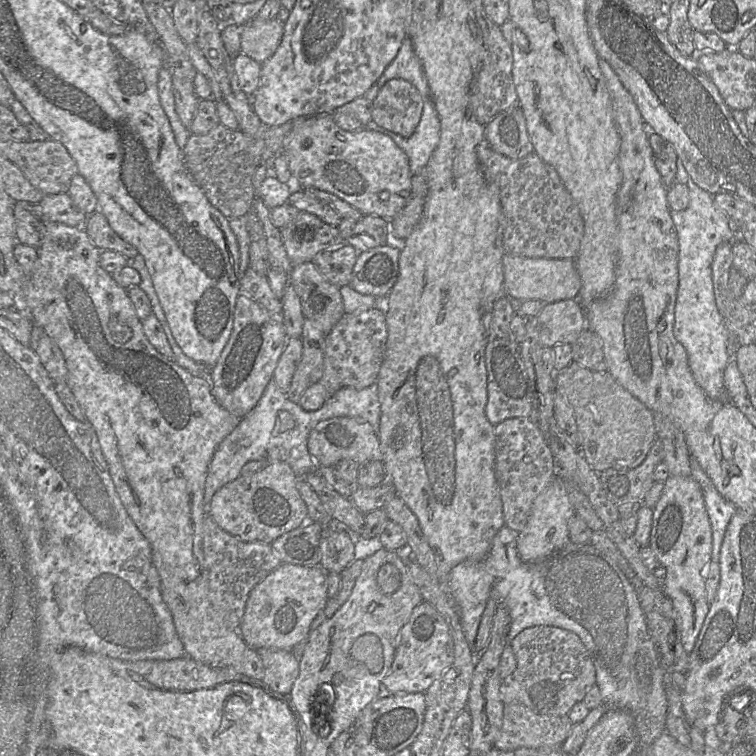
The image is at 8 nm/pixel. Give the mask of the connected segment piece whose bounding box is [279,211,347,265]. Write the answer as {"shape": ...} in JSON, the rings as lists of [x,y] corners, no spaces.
{"shape":[[[300,211],[299,214],[283,227],[279,228],[287,255],[293,265],[313,261],[314,257],[321,251],[330,247],[347,244],[341,236],[338,227],[322,221],[318,216]]]}

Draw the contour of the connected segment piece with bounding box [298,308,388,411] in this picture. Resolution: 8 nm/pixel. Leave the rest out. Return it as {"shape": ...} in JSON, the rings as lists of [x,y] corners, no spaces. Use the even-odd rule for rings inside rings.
{"shape":[[[358,309],[353,313],[345,313],[326,335],[323,375],[303,392],[298,402],[301,408],[317,411],[342,387],[360,390],[377,382],[387,337],[386,316],[382,309]]]}

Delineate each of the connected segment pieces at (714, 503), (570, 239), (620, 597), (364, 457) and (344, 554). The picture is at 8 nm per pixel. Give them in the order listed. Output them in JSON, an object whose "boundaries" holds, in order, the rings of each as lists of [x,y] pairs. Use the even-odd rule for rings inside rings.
{"boundaries":[[[[690,456],[692,477],[699,483],[712,529],[711,561],[719,561],[727,526],[735,514],[735,505],[721,495],[695,458]]],[[[486,139],[477,145],[476,154],[483,176],[499,188],[500,202],[505,216],[503,233],[505,253],[525,258],[575,260],[584,235],[584,220],[557,171],[534,151],[523,158],[511,159],[495,151]]],[[[504,525],[494,536],[490,551],[484,559],[463,561],[448,575],[448,591],[458,607],[468,644],[474,648],[481,617],[489,599],[504,604],[509,610],[511,625],[507,635],[508,642],[524,629],[534,626],[553,626],[575,633],[593,659],[596,684],[602,697],[601,705],[607,710],[622,709],[631,713],[638,738],[638,751],[647,749],[666,732],[667,698],[663,684],[665,669],[660,663],[656,645],[633,586],[614,561],[591,543],[568,542],[537,562],[523,562],[517,551],[518,535],[519,532]]],[[[337,417],[320,421],[309,433],[309,454],[317,466],[334,467],[341,460],[352,460],[357,464],[377,460],[382,462],[382,453],[377,434],[364,421],[351,417]]],[[[322,527],[319,566],[326,573],[340,574],[354,560],[356,538],[348,530],[331,531]]]]}

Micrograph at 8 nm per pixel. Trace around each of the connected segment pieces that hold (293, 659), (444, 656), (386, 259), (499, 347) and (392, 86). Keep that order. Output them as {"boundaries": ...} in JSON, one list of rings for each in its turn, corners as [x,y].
{"boundaries":[[[[288,649],[255,650],[264,668],[262,683],[276,693],[289,696],[299,673],[299,657]]],[[[422,600],[397,635],[393,661],[382,680],[381,692],[424,694],[453,662],[454,646],[448,624],[432,604]]],[[[386,244],[359,253],[350,286],[364,295],[387,297],[398,279],[400,253]]],[[[492,336],[485,348],[485,367],[487,372],[487,403],[485,415],[492,425],[505,419],[529,417],[534,395],[534,385],[529,380],[519,347],[502,338]]],[[[393,78],[379,90],[372,102],[372,120],[403,137],[412,135],[420,121],[424,100],[410,82]]]]}

